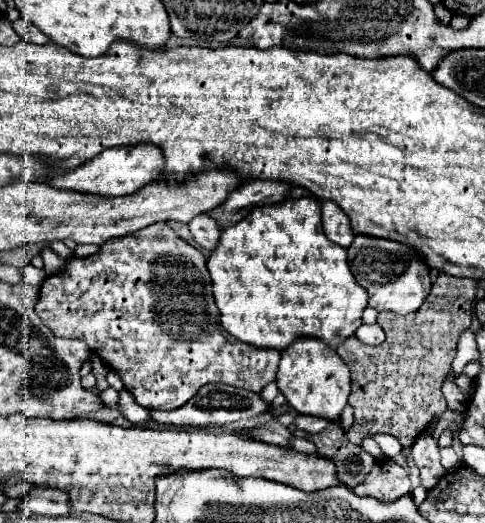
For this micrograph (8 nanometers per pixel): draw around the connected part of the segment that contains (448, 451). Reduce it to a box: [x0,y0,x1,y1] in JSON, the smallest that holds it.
[440,446,460,470]

